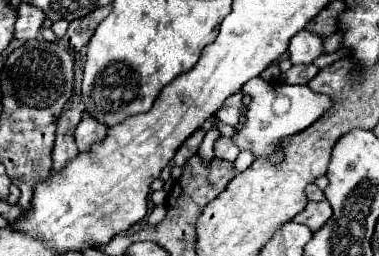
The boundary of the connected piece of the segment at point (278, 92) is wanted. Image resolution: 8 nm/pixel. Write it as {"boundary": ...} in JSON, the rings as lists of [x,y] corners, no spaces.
{"boundary":[[[261,77],[247,81],[247,85],[243,87],[243,93],[251,93],[253,101],[247,109],[245,127],[237,131],[233,141],[239,149],[251,149],[255,157],[269,157],[273,163],[277,163],[279,159],[275,153],[275,143],[315,123],[331,105],[331,99],[327,95],[313,93],[307,85],[287,85],[281,81],[267,83]]]}

